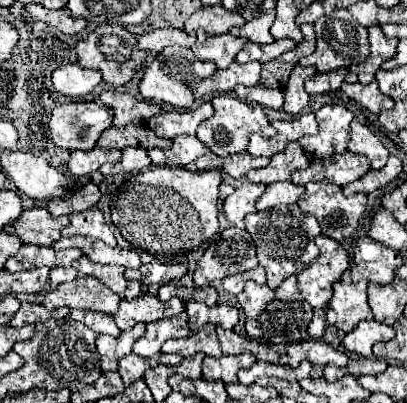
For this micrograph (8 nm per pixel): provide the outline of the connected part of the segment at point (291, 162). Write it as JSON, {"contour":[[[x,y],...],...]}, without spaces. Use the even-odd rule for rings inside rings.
{"contour":[[[292,142],[286,146],[282,154],[274,154],[272,162],[262,168],[262,170],[250,170],[246,178],[250,182],[262,182],[262,184],[272,184],[272,182],[286,182],[290,180],[290,174],[298,168],[306,168],[310,162],[304,156],[302,146],[298,142]]]}

